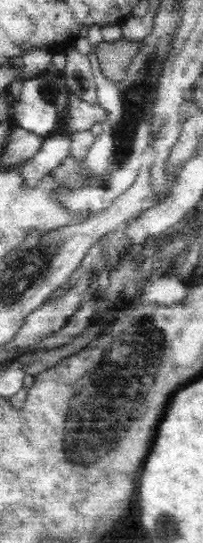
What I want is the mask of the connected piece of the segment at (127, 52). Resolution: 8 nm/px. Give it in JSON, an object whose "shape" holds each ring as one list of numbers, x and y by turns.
{"shape":[[123,36,114,43,107,41,99,43,96,53,100,68,107,81,119,85,127,77,128,67,137,50,138,44]]}

